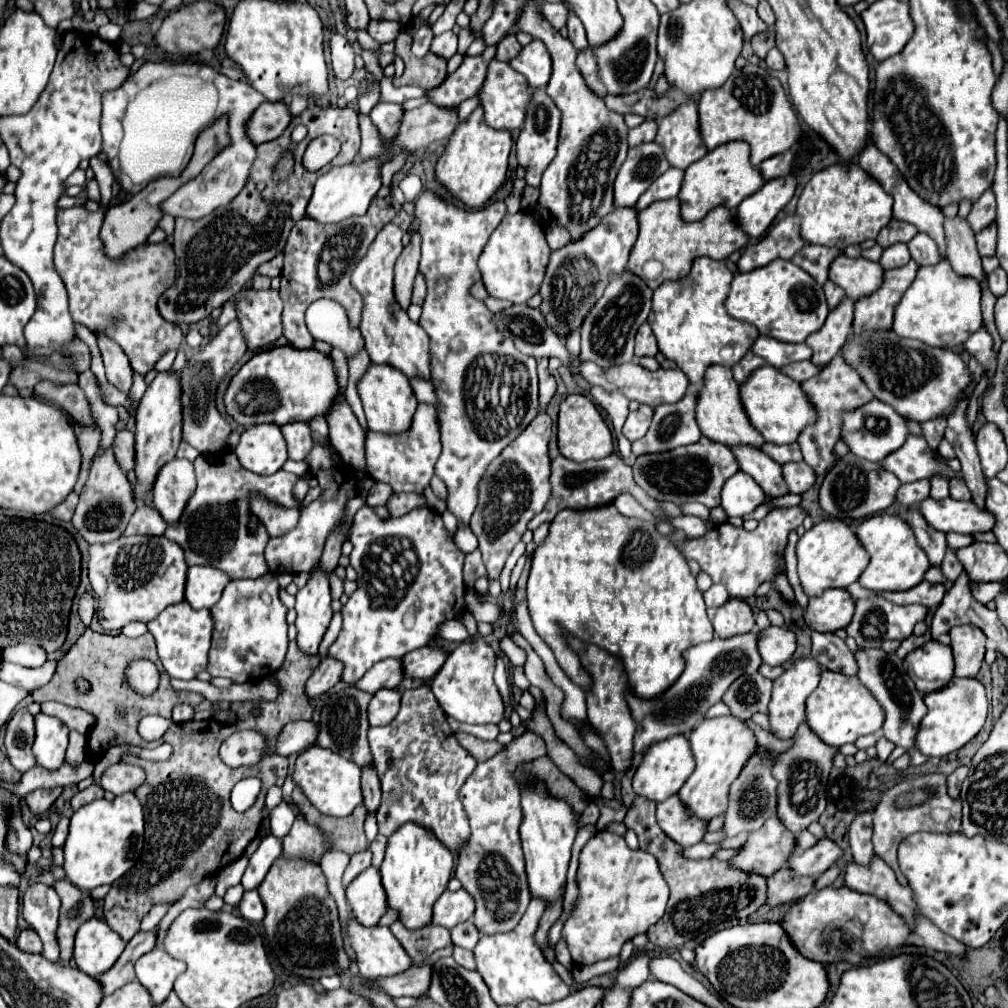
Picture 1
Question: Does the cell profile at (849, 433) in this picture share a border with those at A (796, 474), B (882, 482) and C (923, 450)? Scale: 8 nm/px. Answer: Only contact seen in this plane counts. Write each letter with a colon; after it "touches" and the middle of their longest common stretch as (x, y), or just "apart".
A: apart
B: touches (861, 457)
C: touches (894, 450)

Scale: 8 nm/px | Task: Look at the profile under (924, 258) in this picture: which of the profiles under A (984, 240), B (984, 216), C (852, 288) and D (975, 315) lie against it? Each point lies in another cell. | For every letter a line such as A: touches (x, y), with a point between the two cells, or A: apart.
A: apart
B: apart
C: apart
D: touches (929, 264)

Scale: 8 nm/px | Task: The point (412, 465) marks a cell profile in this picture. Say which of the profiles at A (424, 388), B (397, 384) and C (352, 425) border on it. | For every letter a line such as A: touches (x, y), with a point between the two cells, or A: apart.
A: touches (428, 405)
B: touches (397, 434)
C: touches (364, 453)

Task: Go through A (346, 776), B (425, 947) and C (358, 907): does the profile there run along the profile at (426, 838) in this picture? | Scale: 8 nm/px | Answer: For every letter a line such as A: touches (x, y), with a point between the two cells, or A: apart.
A: apart
B: touches (410, 928)
C: touches (383, 887)

